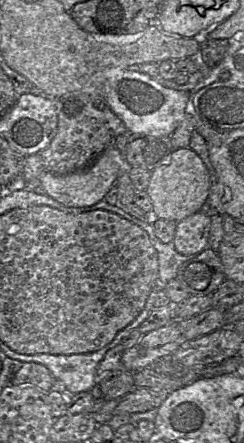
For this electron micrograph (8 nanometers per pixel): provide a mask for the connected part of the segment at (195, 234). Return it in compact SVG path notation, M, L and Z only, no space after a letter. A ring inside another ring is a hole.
M199 211L176 224L173 245L175 250L193 257L207 248L210 218Z

